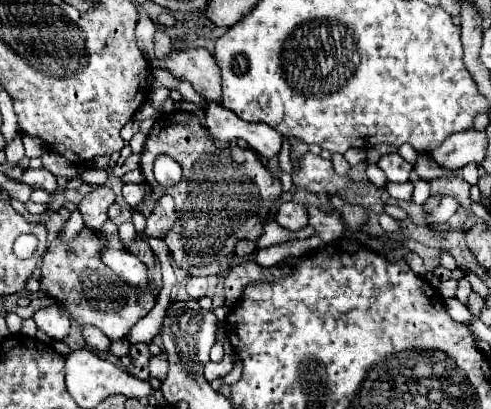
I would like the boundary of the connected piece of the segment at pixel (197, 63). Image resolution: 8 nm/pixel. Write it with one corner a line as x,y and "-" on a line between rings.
189,49
185,53
171,53
165,59
155,59
153,67
169,69
179,81
189,81
195,91
209,103
221,103
221,71
207,49

